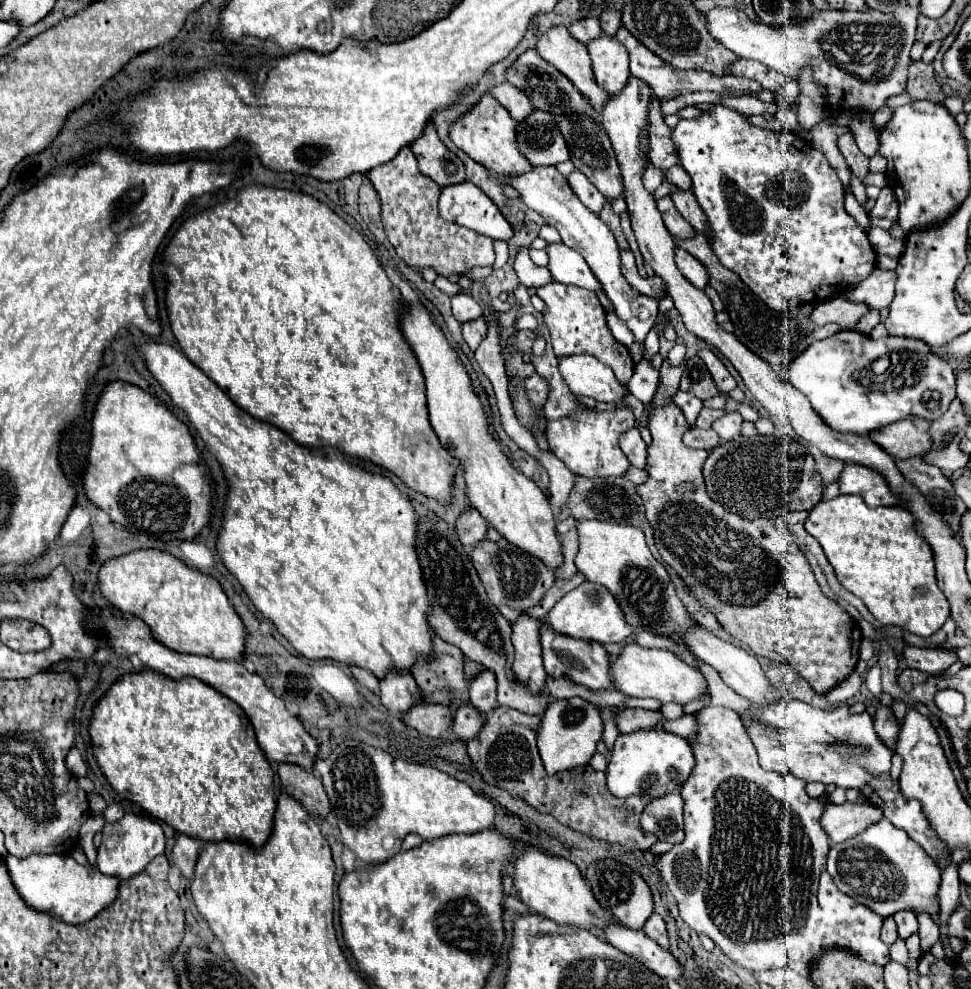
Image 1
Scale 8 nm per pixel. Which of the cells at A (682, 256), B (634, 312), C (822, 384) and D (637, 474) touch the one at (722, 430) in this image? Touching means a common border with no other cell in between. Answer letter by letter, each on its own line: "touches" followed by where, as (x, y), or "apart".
A: apart
B: apart
C: apart
D: apart

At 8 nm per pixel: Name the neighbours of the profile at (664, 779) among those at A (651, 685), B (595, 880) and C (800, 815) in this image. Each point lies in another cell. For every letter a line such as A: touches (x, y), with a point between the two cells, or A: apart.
A: apart
B: apart
C: touches (694, 765)

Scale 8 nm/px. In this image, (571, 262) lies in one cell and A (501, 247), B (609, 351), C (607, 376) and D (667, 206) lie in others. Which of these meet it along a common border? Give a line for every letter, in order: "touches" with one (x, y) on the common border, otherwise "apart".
A: apart
B: touches (576, 286)
C: apart
D: apart

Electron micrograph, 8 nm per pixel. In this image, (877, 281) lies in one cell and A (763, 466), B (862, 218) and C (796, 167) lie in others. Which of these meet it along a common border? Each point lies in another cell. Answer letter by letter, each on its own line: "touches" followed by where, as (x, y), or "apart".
A: apart
B: apart
C: touches (869, 274)

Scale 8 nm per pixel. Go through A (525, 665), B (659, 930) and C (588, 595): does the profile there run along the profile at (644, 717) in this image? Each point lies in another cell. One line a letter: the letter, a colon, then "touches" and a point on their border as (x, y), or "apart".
A: apart
B: apart
C: apart

